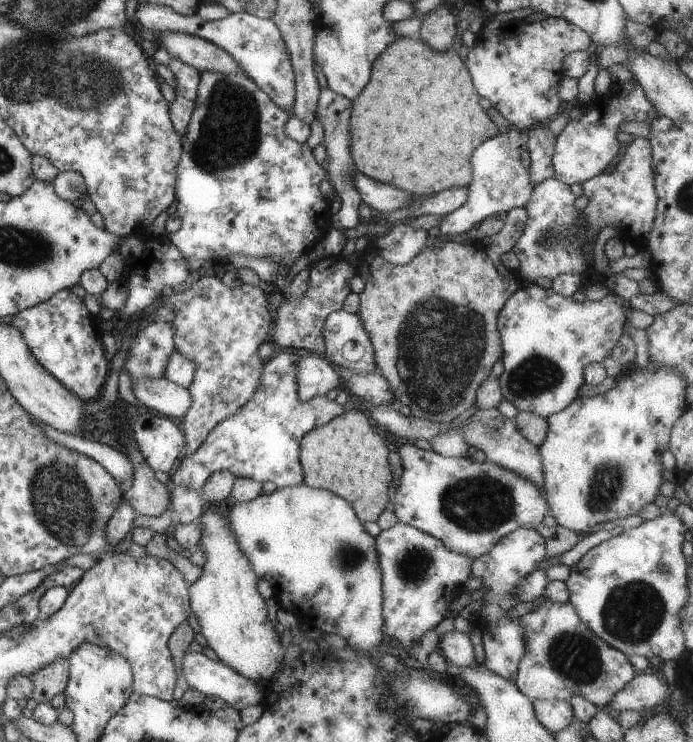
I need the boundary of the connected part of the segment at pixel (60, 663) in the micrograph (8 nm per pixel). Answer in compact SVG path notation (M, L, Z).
M55 658L53 662L33 671L28 677L33 684L31 697L36 703L49 703L55 694L64 691L68 679L68 660Z

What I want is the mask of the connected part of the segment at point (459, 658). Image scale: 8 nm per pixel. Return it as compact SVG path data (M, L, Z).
M455 629L443 634L439 638L437 647L441 650L445 660L465 668L474 663L473 646L467 634L456 631Z

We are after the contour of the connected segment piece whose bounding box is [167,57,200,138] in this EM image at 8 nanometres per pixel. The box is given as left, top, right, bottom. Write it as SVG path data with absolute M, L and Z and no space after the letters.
M169 57L168 69L175 76L175 100L168 103L169 118L175 132L185 138L185 128L189 124L189 118L193 108L195 108L196 86L199 80L200 72L192 66L177 60L177 58Z

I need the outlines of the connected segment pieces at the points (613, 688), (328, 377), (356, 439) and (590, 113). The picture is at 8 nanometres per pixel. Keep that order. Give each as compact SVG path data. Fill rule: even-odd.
M541 596L541 598L538 607L517 618L523 628L525 654L519 660L514 679L515 686L531 701L535 699L568 701L571 696L581 696L598 708L606 707L607 702L615 696L616 692L634 677L634 668L628 661L628 657L619 650L607 646L583 622L579 622L573 606L569 602L553 604L547 596Z
M309 354L297 360L297 396L301 402L315 395L325 395L331 388L339 389L341 378L333 371L331 364L323 356Z
M347 410L341 416L312 428L300 440L299 462L303 480L311 488L323 488L344 498L362 522L376 522L385 510L391 472L387 465L386 436L374 431L361 411Z
M633 78L623 84L611 83L606 96L594 97L586 106L589 110L583 112L579 118L568 120L553 144L551 166L554 177L570 187L580 185L614 164L622 149L622 145L615 138L621 122L647 122L658 116L641 85Z

